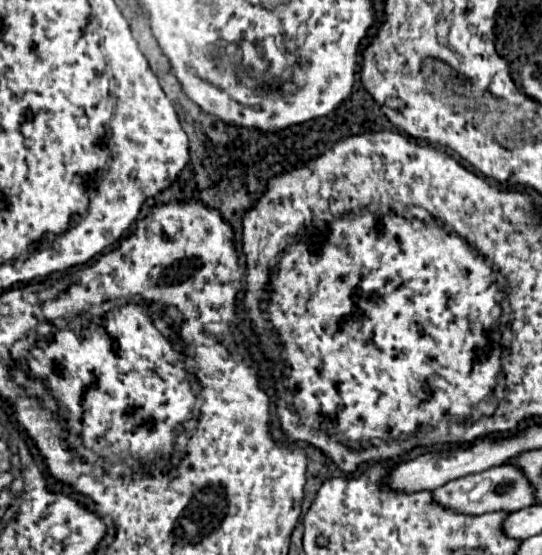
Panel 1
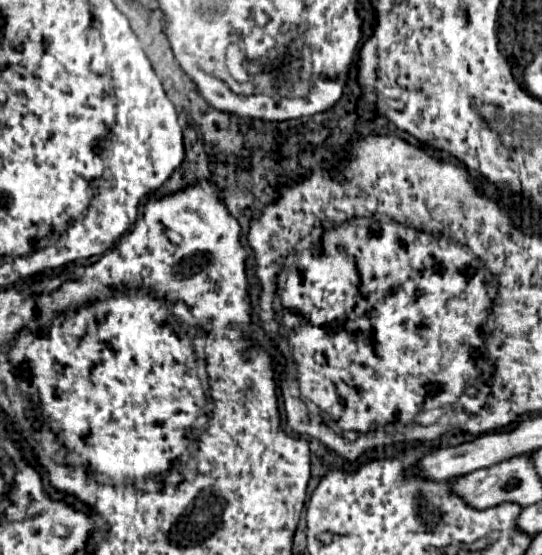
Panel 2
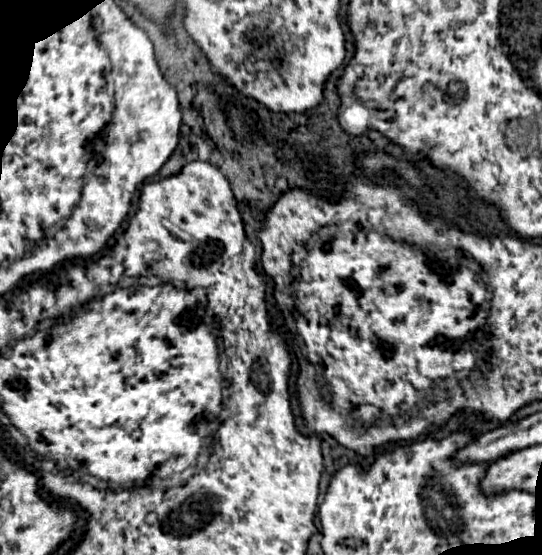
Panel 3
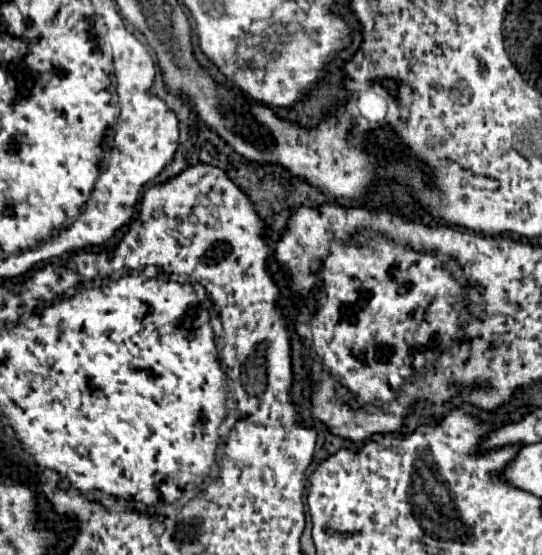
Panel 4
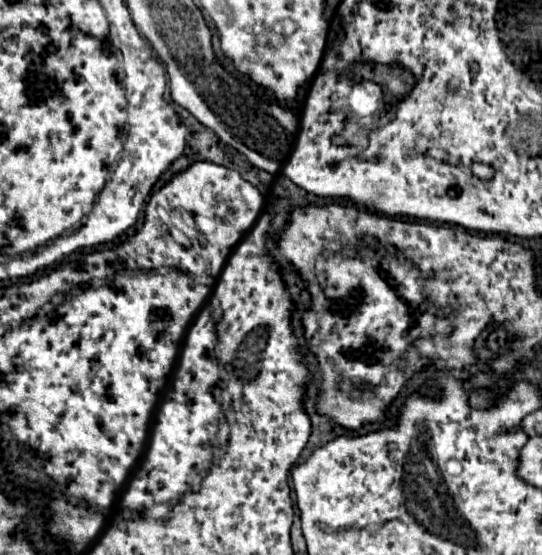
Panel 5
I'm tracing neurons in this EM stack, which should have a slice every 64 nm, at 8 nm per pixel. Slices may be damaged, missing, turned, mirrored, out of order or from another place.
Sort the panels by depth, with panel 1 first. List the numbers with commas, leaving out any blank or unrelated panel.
1, 2, 3, 4, 5

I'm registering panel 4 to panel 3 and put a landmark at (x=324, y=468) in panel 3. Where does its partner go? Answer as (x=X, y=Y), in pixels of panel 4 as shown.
(x=314, y=463)

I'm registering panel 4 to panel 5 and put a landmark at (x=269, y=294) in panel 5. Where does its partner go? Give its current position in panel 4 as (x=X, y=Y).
(x=280, y=299)

